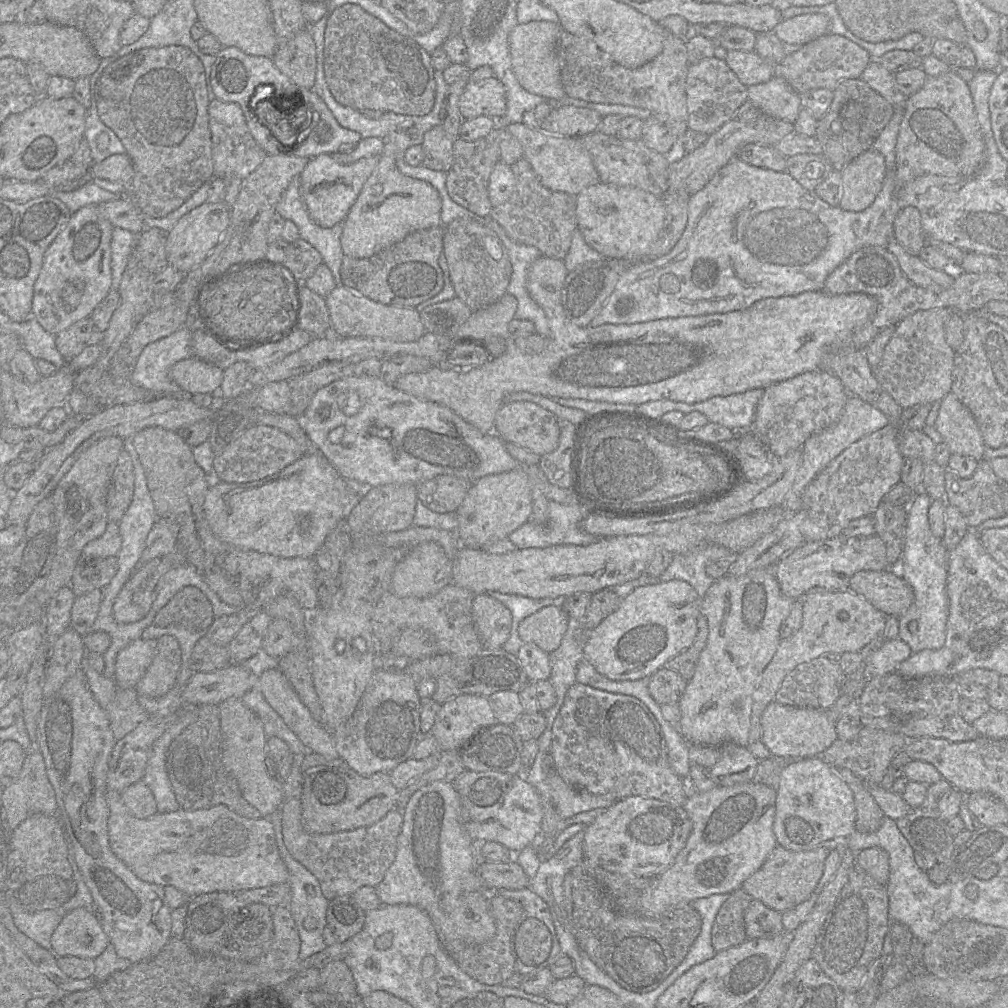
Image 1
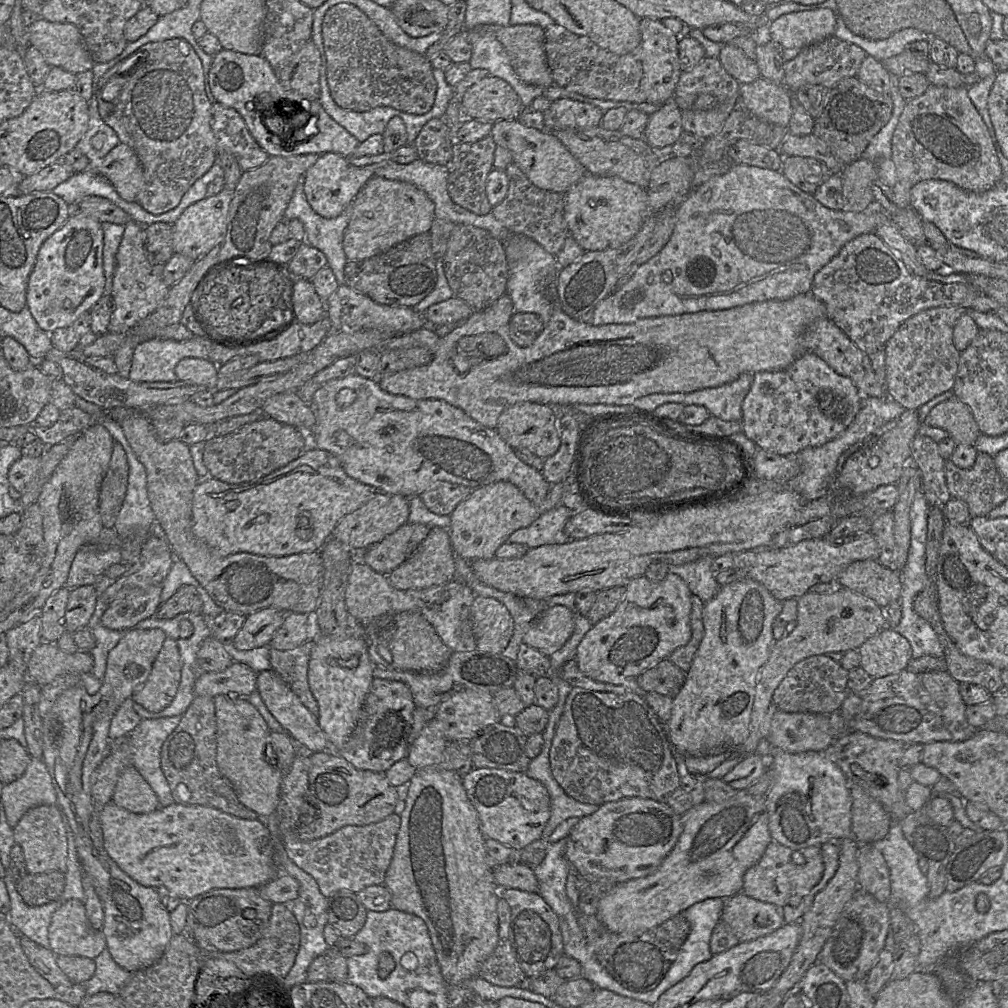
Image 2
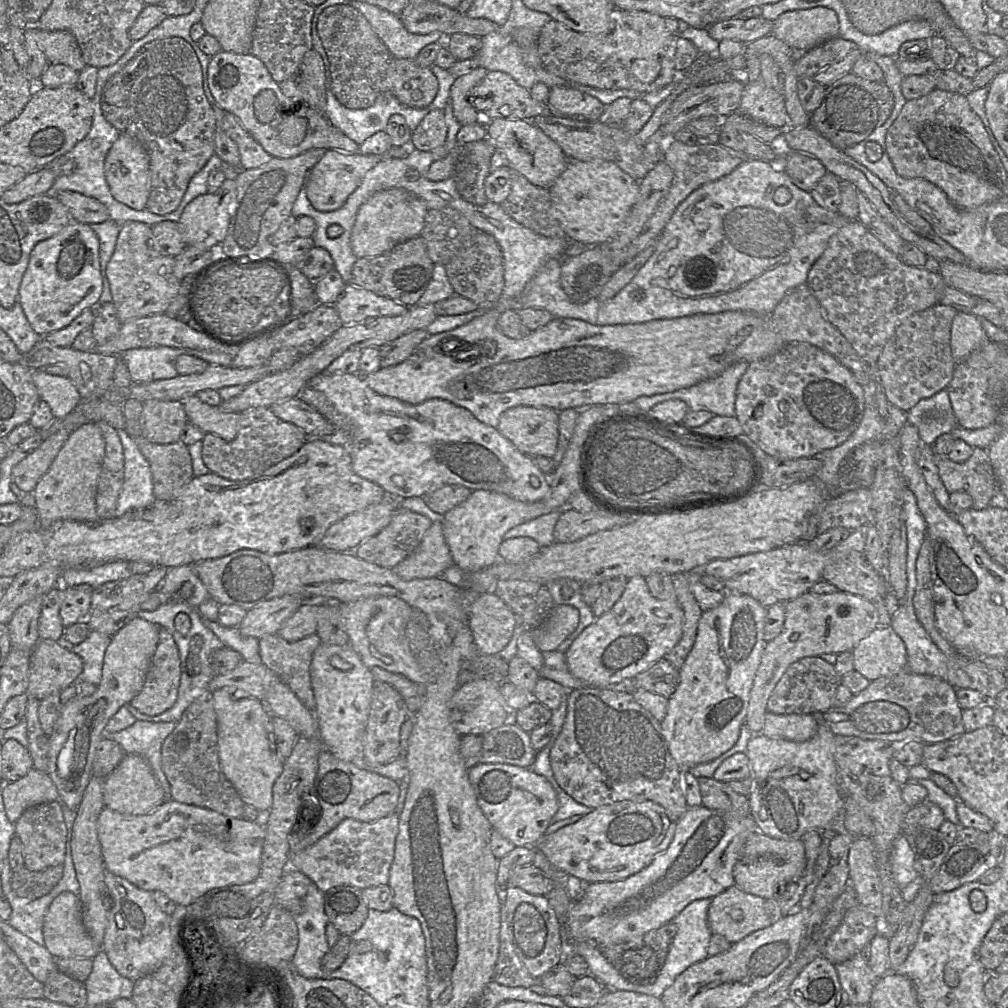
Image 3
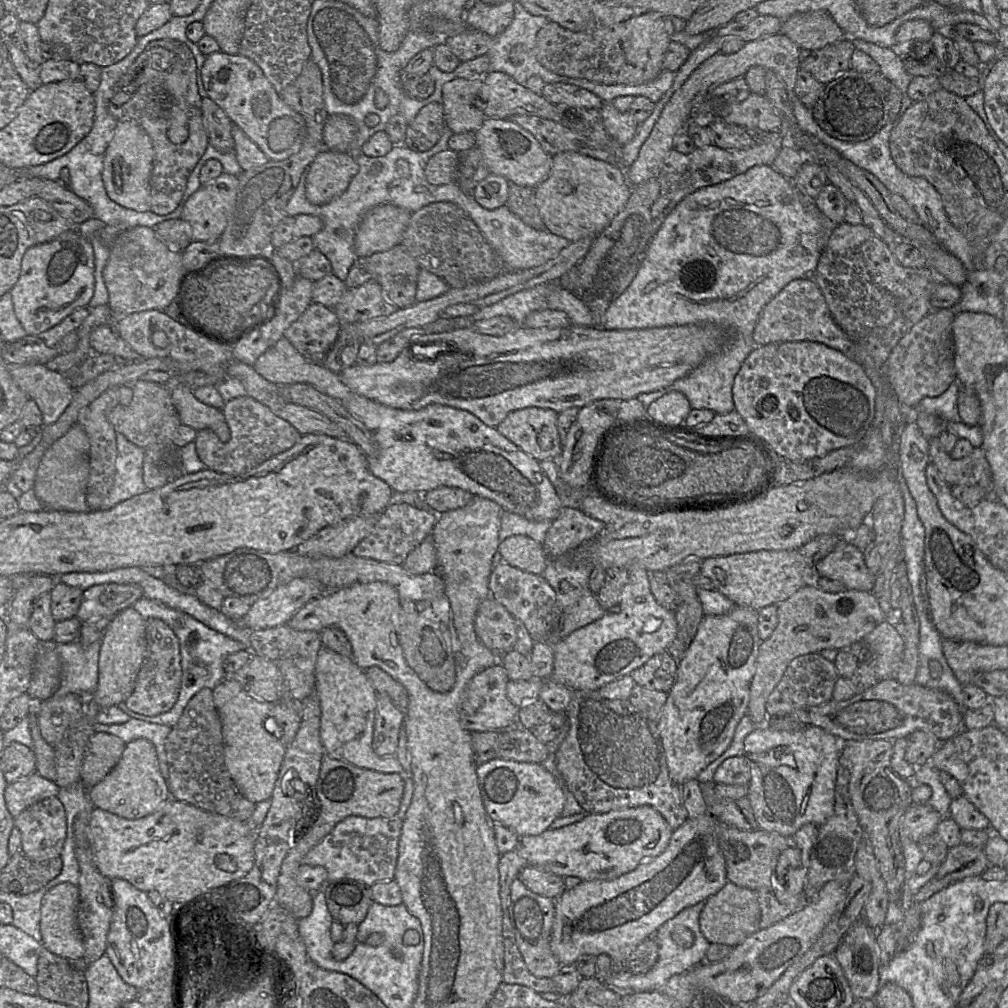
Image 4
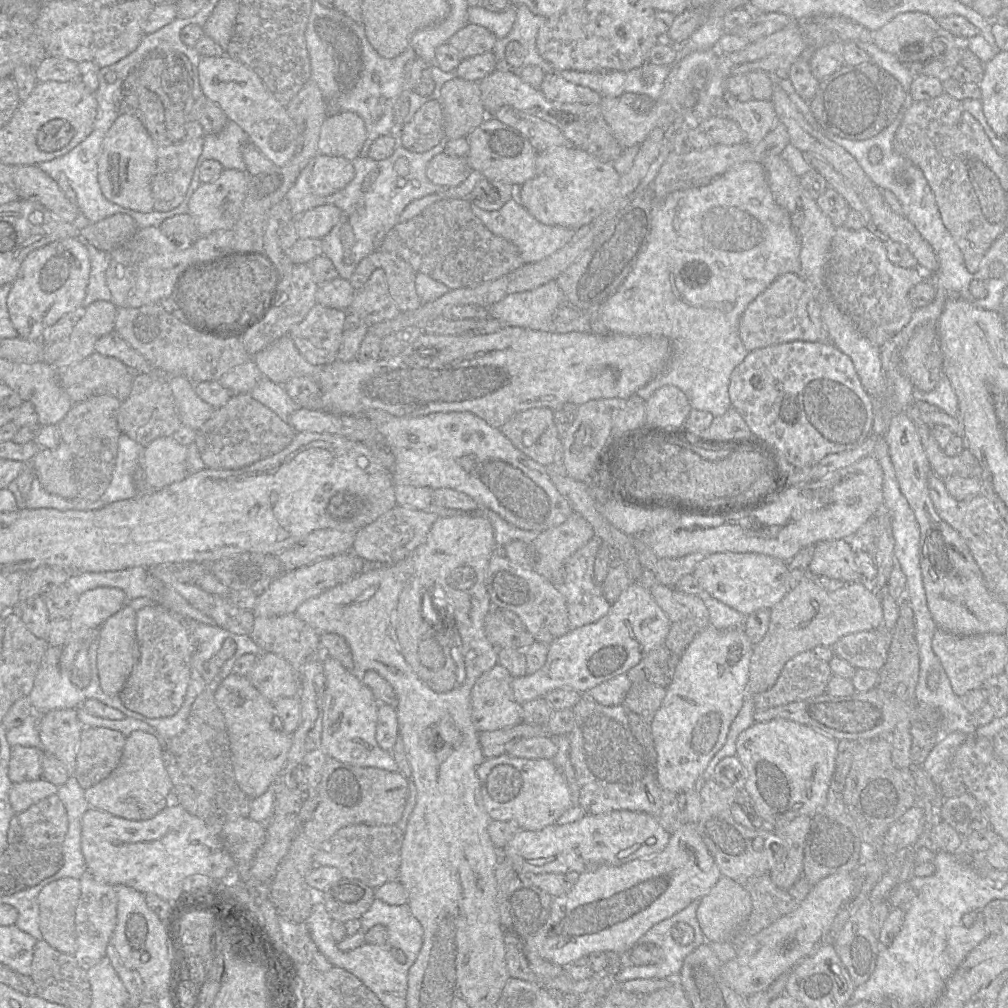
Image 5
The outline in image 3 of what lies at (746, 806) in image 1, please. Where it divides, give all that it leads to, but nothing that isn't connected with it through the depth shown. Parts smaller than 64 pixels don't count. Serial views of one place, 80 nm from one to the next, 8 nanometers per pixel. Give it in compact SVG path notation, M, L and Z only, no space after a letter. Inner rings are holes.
M702 805L688 808L676 823L674 837L668 848L641 871L615 882L589 883L582 897L572 901L562 925L566 952L572 941L594 940L597 944L619 944L641 936L670 922L689 903L697 899L712 899L735 885L733 868L748 838L758 831L750 815L732 811L708 809Z

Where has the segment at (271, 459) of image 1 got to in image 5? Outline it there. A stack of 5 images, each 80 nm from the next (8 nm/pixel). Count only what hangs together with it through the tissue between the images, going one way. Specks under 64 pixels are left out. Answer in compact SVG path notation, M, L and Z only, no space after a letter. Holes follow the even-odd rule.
M249 393L233 395L197 430L195 444L207 468L239 470L286 448L296 435L294 428Z

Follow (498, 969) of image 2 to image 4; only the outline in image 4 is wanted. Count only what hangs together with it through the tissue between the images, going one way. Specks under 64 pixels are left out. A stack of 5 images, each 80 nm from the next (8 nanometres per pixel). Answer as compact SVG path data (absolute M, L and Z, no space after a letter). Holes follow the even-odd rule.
M503 912L502 936L504 944L503 982L520 984L532 988L538 993L557 992L552 978L537 977L527 968L518 948L509 914Z

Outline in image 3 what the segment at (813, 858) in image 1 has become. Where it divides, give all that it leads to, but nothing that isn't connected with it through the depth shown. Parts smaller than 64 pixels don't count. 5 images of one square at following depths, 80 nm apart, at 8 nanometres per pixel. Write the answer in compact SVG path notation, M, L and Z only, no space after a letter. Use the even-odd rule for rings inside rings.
M755 831L746 841L733 868L735 886L749 894L777 899L787 884L798 880L806 868L805 847L801 840L782 840Z

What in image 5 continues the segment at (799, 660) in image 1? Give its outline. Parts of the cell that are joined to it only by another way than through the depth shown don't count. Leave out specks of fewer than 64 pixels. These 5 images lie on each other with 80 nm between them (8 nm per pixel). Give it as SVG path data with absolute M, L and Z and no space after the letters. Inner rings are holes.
M807 576L770 609L770 623L763 639L753 646L749 664L747 699L769 690L784 665L795 655L816 646L832 647L845 635L873 630L883 624L883 608L875 590L858 581L828 591L813 576Z

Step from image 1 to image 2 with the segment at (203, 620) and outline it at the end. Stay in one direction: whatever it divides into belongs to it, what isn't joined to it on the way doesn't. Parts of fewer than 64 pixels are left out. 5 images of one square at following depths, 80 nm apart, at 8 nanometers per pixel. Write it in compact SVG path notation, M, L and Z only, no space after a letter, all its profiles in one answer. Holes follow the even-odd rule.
M192 585L181 586L156 612L159 619L173 619L182 613L202 614L203 603L196 588Z

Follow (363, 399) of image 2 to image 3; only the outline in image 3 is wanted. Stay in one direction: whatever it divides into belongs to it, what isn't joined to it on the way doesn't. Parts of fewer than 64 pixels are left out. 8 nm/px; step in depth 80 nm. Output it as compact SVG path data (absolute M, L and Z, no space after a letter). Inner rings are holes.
M324 371L313 377L309 386L323 392L336 409L352 421L352 429L336 428L330 436L321 438L343 446L351 457L354 472L378 484L387 496L398 499L423 497L447 484L462 485L471 491L497 492L526 503L541 501L549 493L549 476L532 462L530 456L520 452L496 428L478 421L465 408L438 398L410 404L380 395L367 385L359 373L329 374Z

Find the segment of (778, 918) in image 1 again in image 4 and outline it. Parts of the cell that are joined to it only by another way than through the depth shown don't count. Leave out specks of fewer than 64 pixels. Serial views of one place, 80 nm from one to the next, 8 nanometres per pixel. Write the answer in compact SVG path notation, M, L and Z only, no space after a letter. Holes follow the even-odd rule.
M727 881L715 894L705 900L699 916L702 933L709 943L727 944L732 947L760 929L761 909L757 892Z

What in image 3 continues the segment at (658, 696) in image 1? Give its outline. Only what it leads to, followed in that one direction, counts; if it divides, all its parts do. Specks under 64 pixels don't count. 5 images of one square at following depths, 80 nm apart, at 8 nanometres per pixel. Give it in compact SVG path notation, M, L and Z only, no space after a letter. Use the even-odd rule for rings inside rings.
M665 657L633 679L635 689L644 689L667 699L677 689L679 680L679 670Z

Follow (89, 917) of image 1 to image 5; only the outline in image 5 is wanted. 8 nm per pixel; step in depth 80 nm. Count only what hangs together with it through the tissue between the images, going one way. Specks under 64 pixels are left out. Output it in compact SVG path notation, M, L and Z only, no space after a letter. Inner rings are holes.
M70 877L47 884L38 896L43 940L68 955L76 951L75 911L79 897L80 880Z

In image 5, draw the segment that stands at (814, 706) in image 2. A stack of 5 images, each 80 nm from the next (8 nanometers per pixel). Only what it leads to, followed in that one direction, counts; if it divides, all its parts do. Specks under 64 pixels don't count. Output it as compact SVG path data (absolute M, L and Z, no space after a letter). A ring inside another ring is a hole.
M804 651L786 662L776 683L769 690L755 695L751 700L756 709L768 709L817 697L826 693L832 675L827 662L819 659L812 651Z

